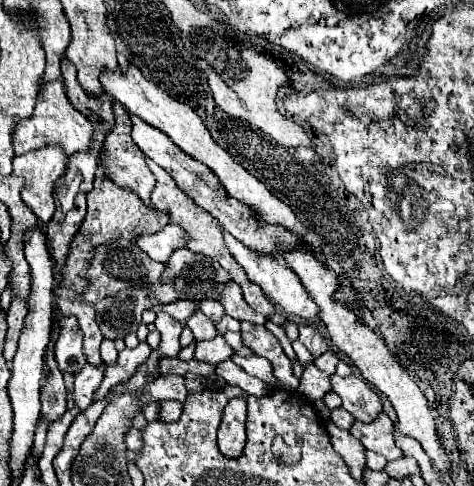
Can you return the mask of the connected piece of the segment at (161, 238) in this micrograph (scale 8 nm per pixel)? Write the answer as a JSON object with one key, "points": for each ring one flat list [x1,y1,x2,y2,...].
{"points":[[172,221,158,233,152,235,138,235,134,237,134,243,154,261,166,263,170,259,170,253,178,247,184,247,184,233,182,229,178,229,178,225,174,225]]}

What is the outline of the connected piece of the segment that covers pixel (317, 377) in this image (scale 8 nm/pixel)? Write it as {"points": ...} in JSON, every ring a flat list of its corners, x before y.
{"points":[[308,363,302,377,300,377,298,393,302,393,308,401,316,401,316,399,322,399,330,391,332,391,330,375,320,371,314,363]]}

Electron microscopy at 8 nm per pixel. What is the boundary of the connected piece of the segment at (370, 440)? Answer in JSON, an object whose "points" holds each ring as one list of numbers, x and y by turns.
{"points":[[380,413,378,421,372,421,372,425,362,425,356,421,350,429,350,433,368,449,374,451,388,461,394,461,398,457,404,457,404,453,396,447,394,441,394,423,386,413]]}

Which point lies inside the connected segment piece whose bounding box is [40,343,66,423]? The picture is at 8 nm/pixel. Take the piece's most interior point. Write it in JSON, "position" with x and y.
{"position":[53,397]}

